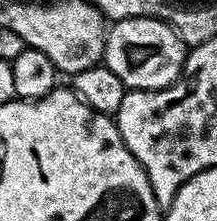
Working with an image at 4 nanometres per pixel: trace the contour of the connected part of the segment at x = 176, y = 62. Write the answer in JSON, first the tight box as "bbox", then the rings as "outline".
{"bbox":[104,18,188,90],"outline":[[[125,18],[106,31],[104,65],[126,85],[127,90],[163,90],[182,74],[188,47],[168,23],[158,18]]]}

